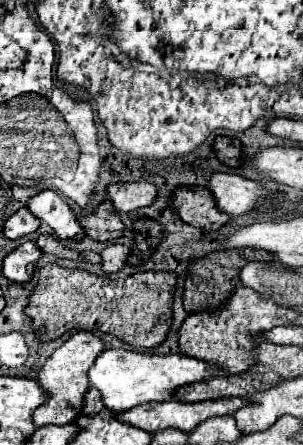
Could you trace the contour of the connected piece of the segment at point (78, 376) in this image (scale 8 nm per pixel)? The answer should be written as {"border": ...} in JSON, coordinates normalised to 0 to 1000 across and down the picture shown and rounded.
{"border":[[[251,746],[238,751],[191,787],[178,787],[178,796],[152,809],[152,818],[125,831],[119,858],[152,872],[158,881],[158,899],[119,917],[119,926],[106,930],[106,944],[125,957],[152,957],[152,953],[231,953],[244,948],[244,939],[257,935],[264,917],[271,917],[271,890],[290,876],[290,827],[310,813],[310,800],[323,800],[323,791],[337,791],[343,773],[323,755],[297,751],[297,746]]]}

